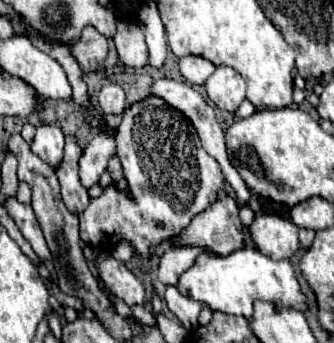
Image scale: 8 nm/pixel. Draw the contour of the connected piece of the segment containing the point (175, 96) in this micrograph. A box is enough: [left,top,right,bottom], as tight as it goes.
[153,79,251,203]

